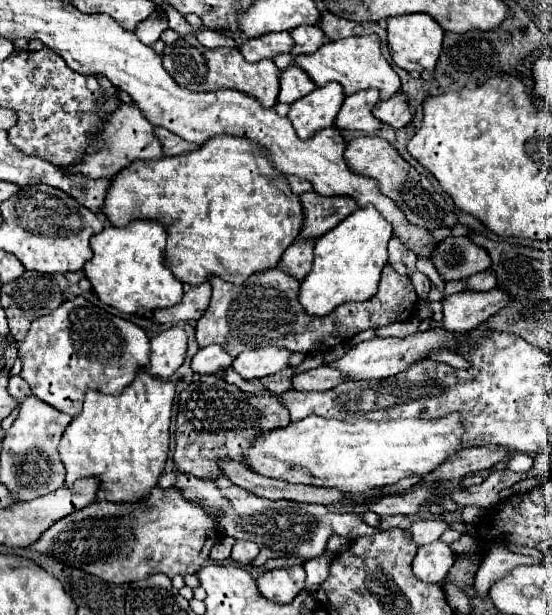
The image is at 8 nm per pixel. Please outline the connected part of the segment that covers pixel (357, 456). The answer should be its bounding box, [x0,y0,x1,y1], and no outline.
[245,413,465,493]

